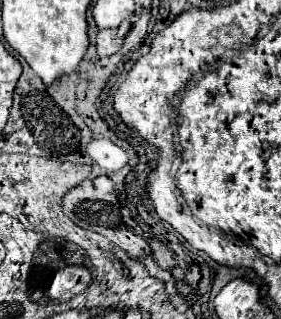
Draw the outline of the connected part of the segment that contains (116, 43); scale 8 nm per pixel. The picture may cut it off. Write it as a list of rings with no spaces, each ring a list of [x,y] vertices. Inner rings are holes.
[[[99,30],[97,34],[97,54],[111,56],[123,46],[123,36],[117,30]]]

